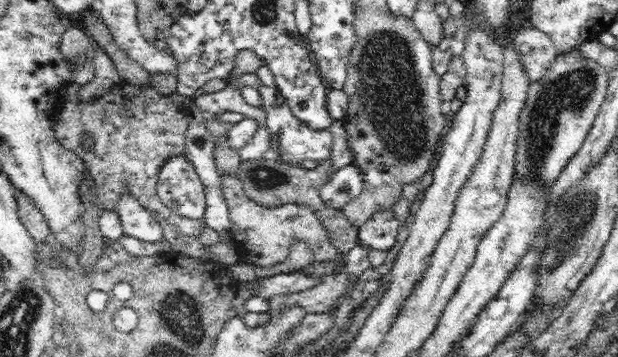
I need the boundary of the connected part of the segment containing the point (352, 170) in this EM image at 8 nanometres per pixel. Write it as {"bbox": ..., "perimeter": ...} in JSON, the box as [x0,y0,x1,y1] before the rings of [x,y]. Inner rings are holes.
{"bbox":[319,163,364,209],"perimeter":[[[353,163],[335,170],[321,188],[319,196],[332,209],[342,209],[348,202],[361,194],[364,178],[360,169]]]}

